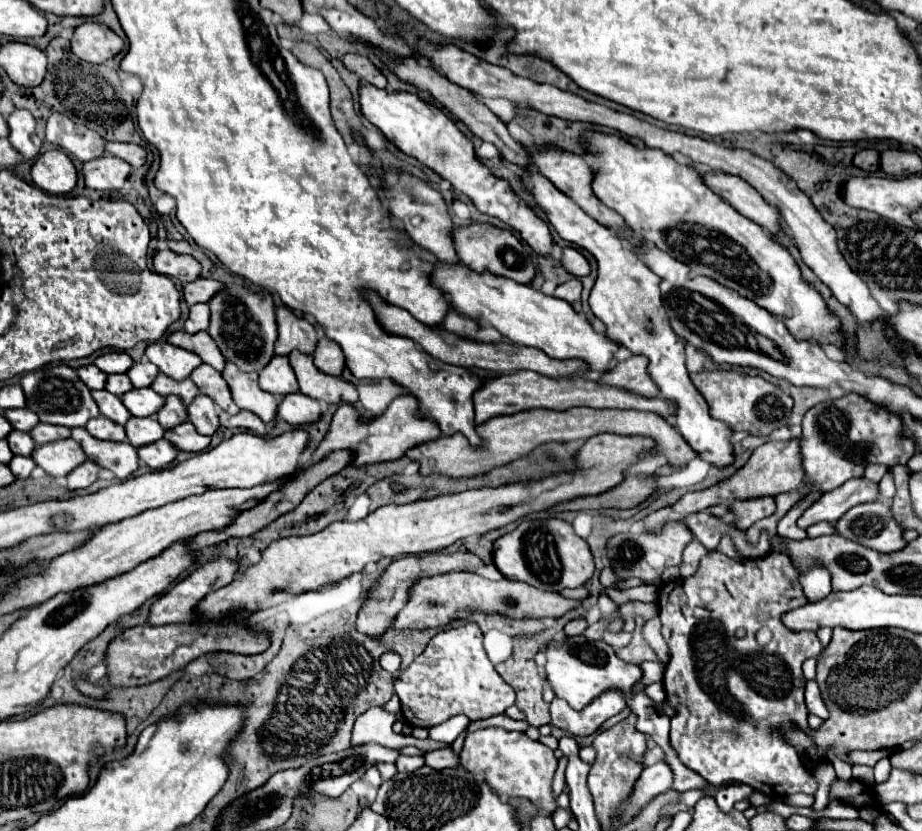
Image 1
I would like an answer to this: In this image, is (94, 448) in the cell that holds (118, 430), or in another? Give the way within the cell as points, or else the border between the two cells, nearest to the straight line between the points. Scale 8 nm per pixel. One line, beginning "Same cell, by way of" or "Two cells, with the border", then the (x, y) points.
Two cells, with the border (85, 427), (87, 429), (87, 432), (90, 433), (90, 435), (96, 437), (96, 439), (103, 439), (113, 442), (122, 442), (127, 440)

